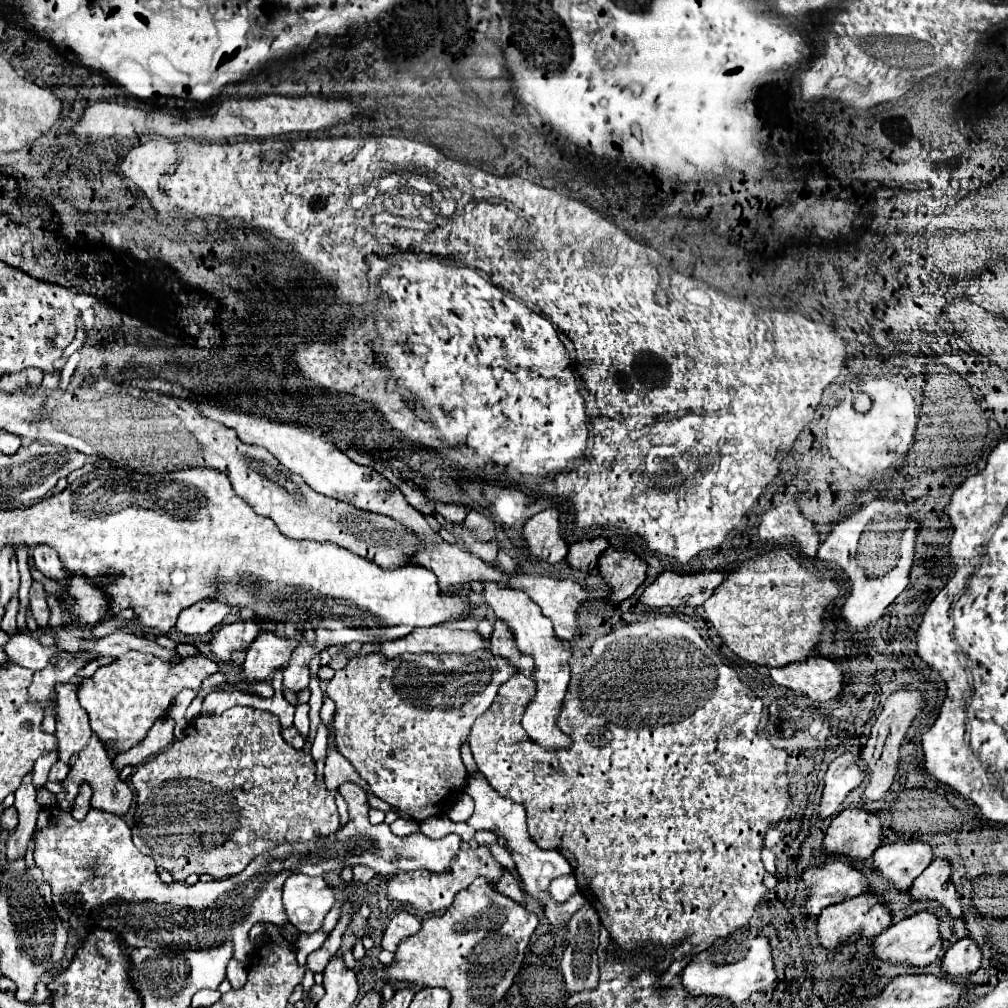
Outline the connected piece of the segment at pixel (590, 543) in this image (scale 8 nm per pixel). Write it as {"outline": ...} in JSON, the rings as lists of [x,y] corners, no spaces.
{"outline":[[[594,538],[594,540],[582,540],[574,542],[568,546],[566,554],[566,564],[580,570],[580,572],[590,572],[592,562],[596,564],[596,558],[608,548],[606,538]]]}

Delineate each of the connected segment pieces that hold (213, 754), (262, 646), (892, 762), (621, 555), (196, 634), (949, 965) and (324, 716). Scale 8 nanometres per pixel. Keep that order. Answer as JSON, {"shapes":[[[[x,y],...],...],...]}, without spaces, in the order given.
{"shapes":[[[[234,706],[226,712],[222,712],[220,716],[198,716],[194,718],[186,730],[184,730],[184,738],[182,740],[174,740],[166,750],[158,752],[158,756],[154,756],[152,760],[140,764],[132,776],[132,784],[138,792],[138,806],[136,806],[136,824],[132,828],[132,840],[136,844],[136,848],[148,856],[152,856],[156,860],[156,866],[170,870],[170,874],[174,876],[174,880],[184,880],[188,874],[210,874],[214,878],[226,878],[232,874],[242,872],[252,858],[256,858],[258,854],[264,854],[268,850],[278,848],[280,844],[294,844],[294,842],[316,842],[322,838],[328,838],[330,834],[334,834],[340,828],[340,818],[338,818],[338,810],[334,804],[334,792],[328,792],[324,782],[316,778],[316,766],[314,760],[308,752],[304,750],[294,750],[292,746],[288,746],[282,736],[280,736],[280,722],[274,714],[266,712],[266,710],[256,710],[252,706]]],[[[260,632],[258,638],[246,648],[246,658],[242,664],[242,678],[250,684],[264,682],[274,670],[288,664],[292,650],[298,642],[286,642],[274,632]]],[[[902,688],[898,692],[894,692],[886,704],[884,704],[884,710],[880,712],[878,720],[874,722],[872,726],[872,734],[866,742],[866,746],[862,748],[862,760],[866,762],[868,766],[868,774],[870,774],[870,780],[868,780],[868,786],[864,790],[864,802],[870,804],[870,802],[876,802],[880,800],[892,786],[894,782],[894,776],[896,776],[896,770],[898,770],[898,756],[900,756],[900,744],[906,736],[906,730],[910,726],[910,722],[916,718],[916,714],[924,708],[924,694],[918,690],[918,688]]],[[[608,548],[598,558],[598,570],[604,582],[610,586],[606,604],[620,604],[622,600],[630,598],[646,578],[646,564],[626,550]]],[[[204,600],[198,602],[186,610],[180,612],[176,628],[190,638],[202,638],[208,632],[214,630],[214,626],[218,626],[224,616],[230,612],[230,606],[220,604],[216,600]]],[[[962,938],[946,950],[946,956],[940,960],[940,966],[948,978],[970,976],[980,968],[982,954],[970,938]]],[[[326,698],[324,704],[322,704],[322,710],[320,710],[320,720],[322,724],[330,730],[332,728],[332,714],[334,714],[334,706],[332,706],[332,700]]]]}

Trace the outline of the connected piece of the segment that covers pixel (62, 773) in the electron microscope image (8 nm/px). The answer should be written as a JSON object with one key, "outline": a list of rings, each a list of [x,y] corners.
{"outline":[[[56,760],[54,766],[52,766],[52,770],[50,770],[50,774],[48,774],[48,780],[52,780],[52,782],[60,782],[60,780],[64,780],[66,776],[68,776],[68,764]]]}

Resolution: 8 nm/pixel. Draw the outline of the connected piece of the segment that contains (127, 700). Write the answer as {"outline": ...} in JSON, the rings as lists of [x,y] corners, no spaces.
{"outline":[[[128,650],[112,664],[100,666],[90,678],[84,678],[78,684],[78,700],[88,712],[90,726],[100,742],[110,746],[112,752],[122,754],[138,746],[146,738],[150,726],[166,716],[178,692],[198,690],[202,680],[214,672],[218,672],[216,662],[204,656],[188,656],[178,664],[170,664],[152,654]]]}

